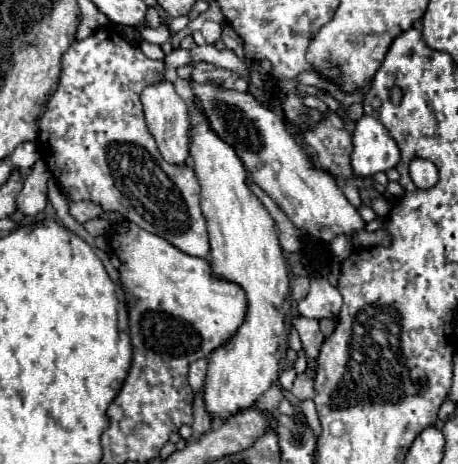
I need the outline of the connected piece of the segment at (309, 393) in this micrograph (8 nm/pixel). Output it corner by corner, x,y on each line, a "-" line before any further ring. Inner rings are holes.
301,372
301,374
297,374
291,392
299,400
313,398
313,394
315,394
315,390
313,390
313,372

